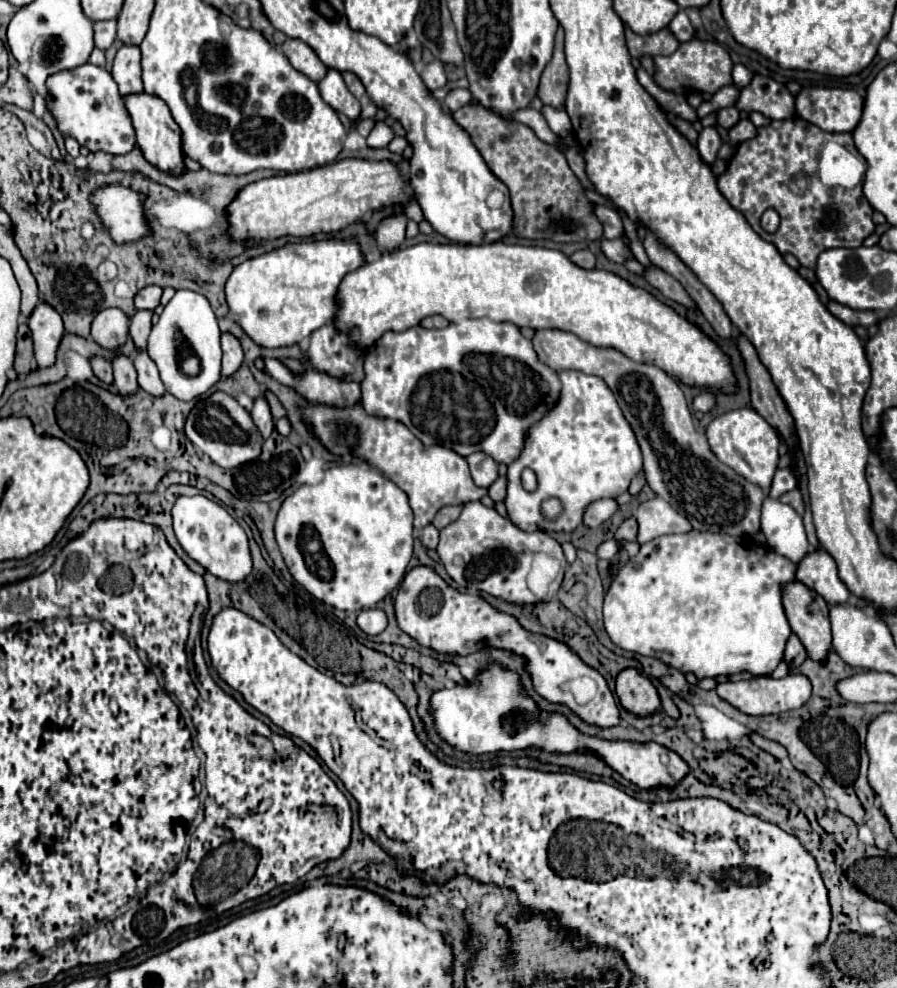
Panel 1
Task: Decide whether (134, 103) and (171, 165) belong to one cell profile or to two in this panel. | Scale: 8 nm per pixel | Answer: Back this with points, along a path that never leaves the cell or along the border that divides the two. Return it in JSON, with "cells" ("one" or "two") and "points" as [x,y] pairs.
{"cells":"one","points":[[160,147]]}

